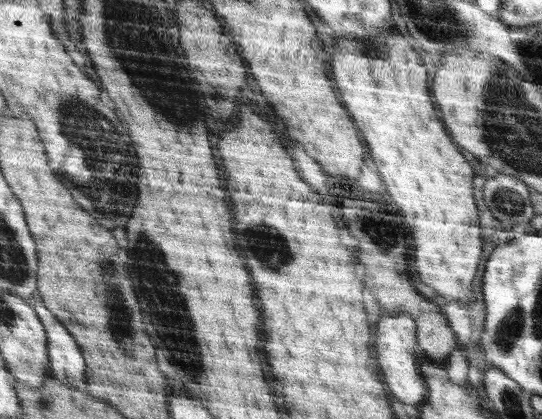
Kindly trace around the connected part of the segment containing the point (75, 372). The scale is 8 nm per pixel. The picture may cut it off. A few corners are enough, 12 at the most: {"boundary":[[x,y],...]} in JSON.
{"boundary":[[40,293],[30,302],[47,325],[53,376],[83,384],[85,358]]}

